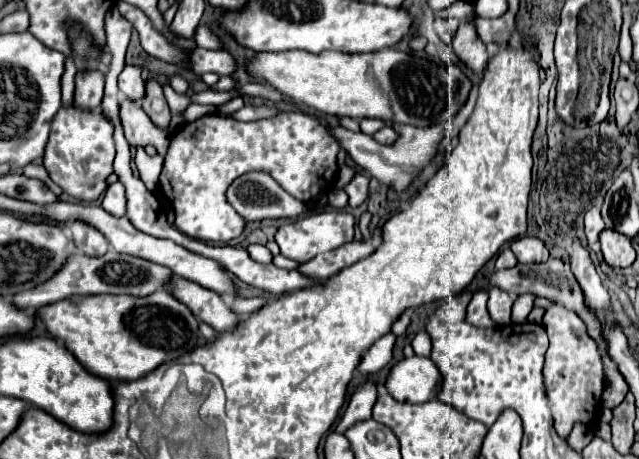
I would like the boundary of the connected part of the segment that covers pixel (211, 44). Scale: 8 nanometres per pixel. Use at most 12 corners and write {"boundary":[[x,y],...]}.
{"boundary":[[209,26],[197,28],[195,42],[203,48],[223,50],[223,42]]}

